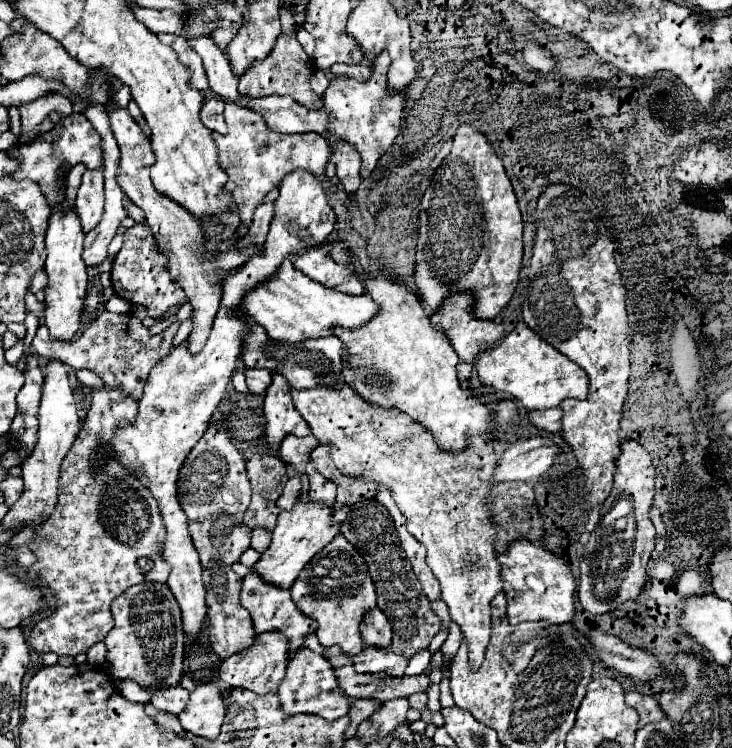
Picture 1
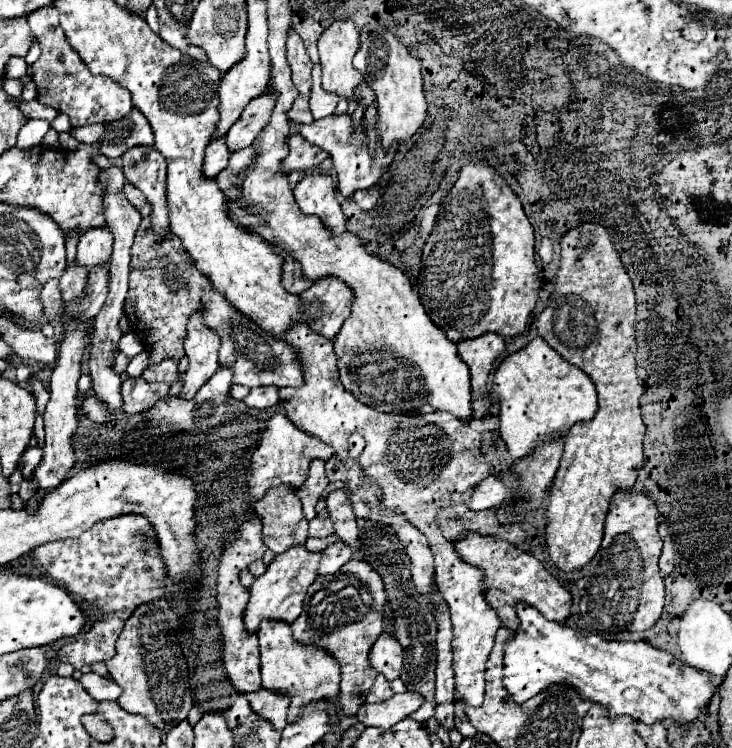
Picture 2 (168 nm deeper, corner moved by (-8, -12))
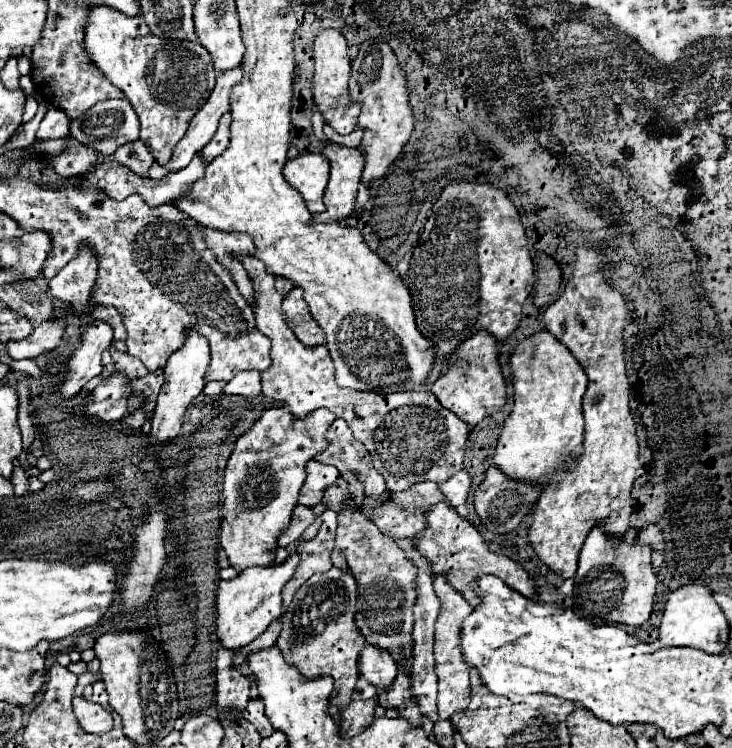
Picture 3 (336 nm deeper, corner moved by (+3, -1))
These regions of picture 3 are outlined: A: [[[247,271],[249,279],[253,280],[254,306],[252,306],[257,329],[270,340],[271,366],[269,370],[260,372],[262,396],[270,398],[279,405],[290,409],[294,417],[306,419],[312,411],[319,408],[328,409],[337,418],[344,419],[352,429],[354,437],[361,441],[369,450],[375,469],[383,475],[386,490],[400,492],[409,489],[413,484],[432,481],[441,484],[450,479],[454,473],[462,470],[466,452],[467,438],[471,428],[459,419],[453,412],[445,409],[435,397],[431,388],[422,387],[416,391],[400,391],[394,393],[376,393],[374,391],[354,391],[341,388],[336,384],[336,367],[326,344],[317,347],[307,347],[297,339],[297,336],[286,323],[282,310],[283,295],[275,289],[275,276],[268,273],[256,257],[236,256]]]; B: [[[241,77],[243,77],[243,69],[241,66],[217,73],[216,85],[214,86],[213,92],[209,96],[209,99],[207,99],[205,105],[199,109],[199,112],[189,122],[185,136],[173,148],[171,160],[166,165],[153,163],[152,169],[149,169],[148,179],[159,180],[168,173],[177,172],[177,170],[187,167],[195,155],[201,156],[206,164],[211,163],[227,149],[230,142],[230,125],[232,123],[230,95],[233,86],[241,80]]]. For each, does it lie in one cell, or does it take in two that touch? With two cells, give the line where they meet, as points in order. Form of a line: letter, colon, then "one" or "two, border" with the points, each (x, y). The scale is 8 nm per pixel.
A: one
B: two, border (229, 112), (227, 111), (218, 120), (213, 136), (200, 149), (198, 154)

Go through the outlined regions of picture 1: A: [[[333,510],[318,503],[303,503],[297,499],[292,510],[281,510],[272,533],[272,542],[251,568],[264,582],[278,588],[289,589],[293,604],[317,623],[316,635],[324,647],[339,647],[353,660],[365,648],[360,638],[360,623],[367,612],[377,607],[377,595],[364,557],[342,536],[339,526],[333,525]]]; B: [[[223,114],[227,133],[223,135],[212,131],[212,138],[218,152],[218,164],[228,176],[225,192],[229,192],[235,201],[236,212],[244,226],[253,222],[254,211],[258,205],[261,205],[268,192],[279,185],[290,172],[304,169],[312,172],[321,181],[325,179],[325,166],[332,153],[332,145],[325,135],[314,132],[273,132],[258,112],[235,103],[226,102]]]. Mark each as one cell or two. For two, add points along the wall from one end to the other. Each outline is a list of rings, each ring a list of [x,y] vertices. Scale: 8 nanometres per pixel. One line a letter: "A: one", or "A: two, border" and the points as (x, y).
A: two, border (339, 534), (305, 565), (289, 588)
B: one

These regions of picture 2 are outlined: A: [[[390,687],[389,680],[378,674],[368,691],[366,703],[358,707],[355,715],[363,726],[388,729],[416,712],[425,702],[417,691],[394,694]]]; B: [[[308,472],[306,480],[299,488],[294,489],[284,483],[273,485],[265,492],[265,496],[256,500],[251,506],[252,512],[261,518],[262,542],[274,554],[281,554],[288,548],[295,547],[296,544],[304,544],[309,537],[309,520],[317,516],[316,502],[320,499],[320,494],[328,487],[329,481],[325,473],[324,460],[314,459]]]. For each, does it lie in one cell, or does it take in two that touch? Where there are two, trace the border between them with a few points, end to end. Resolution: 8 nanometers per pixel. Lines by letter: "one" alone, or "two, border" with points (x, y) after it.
A: two, border (393, 693), (388, 699), (383, 701), (366, 703)
B: two, border (296, 489), (295, 494), (300, 501), (303, 515), (308, 520)

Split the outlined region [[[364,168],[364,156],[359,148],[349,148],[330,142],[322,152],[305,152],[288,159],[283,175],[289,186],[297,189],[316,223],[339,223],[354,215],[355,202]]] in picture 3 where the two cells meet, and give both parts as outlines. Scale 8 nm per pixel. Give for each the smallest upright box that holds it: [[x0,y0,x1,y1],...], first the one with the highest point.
[[313,142,364,223],[282,152,330,213]]

